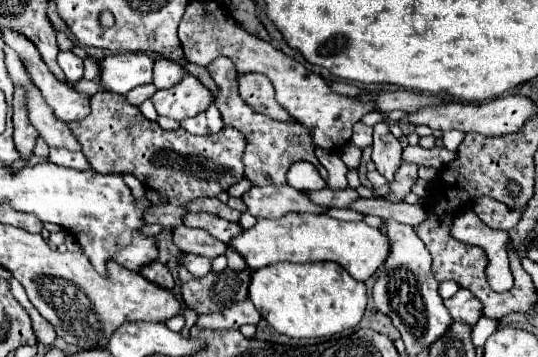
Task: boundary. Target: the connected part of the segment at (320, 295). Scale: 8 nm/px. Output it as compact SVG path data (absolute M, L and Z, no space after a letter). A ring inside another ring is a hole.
M276 263L256 269L250 277L248 297L260 315L290 337L324 337L358 325L366 309L366 285L352 279L338 263Z

